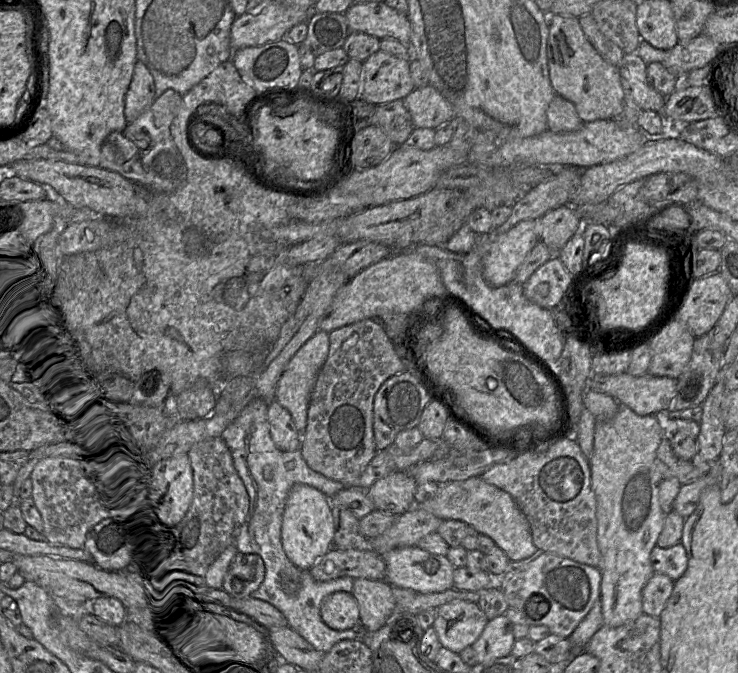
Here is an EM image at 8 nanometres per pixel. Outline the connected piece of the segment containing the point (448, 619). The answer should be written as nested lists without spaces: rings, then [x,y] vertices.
[[[453,599],[435,610],[432,628],[442,648],[459,654],[476,641],[487,622],[478,603]]]

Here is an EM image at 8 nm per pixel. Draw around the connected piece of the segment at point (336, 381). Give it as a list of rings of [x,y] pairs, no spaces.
[[[364,319],[335,329],[329,334],[329,353],[313,386],[307,410],[307,424],[301,433],[301,454],[309,468],[340,482],[345,488],[359,487],[366,466],[376,455],[373,431],[373,402],[380,386],[391,376],[406,370],[402,356],[375,319]]]

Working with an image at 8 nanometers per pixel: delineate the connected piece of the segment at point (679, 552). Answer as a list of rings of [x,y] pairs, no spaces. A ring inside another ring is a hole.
[[[681,542],[668,548],[655,545],[650,554],[650,561],[656,573],[667,575],[673,581],[678,580],[688,566],[687,553]]]

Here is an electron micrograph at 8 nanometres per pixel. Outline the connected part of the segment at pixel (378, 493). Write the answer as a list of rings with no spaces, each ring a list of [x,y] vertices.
[[[393,470],[377,480],[369,489],[374,510],[399,516],[415,505],[417,482],[406,470]]]

